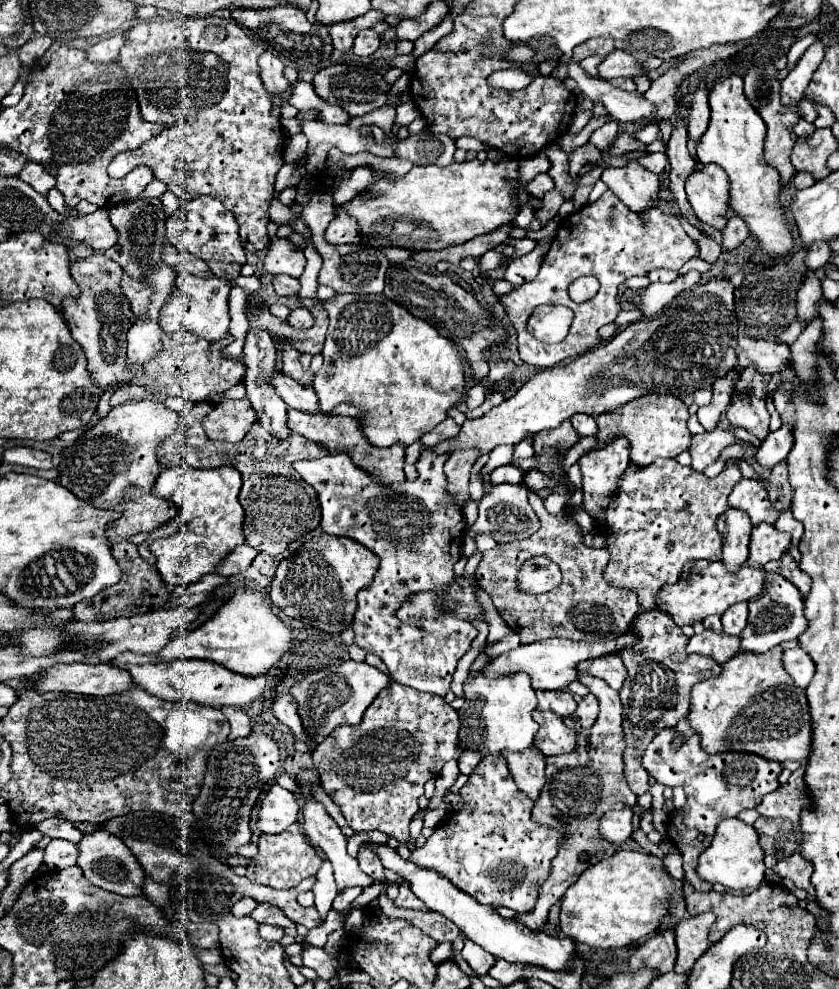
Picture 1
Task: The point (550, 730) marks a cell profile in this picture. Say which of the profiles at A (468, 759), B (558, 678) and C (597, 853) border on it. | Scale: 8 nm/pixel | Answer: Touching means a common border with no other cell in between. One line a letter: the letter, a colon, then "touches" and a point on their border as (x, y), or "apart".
A: apart
B: apart
C: touches (566, 753)

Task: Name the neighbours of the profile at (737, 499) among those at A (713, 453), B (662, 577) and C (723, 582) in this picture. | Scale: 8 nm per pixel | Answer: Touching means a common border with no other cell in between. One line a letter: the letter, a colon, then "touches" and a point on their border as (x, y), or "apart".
A: apart
B: touches (731, 491)
C: apart

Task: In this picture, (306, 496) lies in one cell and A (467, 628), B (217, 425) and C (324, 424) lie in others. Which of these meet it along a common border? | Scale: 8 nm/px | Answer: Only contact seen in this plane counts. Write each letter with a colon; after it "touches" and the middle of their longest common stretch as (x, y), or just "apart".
A: touches (308, 484)
B: touches (222, 441)
C: touches (310, 440)

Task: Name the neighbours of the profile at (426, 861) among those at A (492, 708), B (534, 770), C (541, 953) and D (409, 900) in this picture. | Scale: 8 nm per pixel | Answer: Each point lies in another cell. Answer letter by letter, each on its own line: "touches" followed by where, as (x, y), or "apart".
A: touches (492, 755)
B: touches (515, 781)
C: touches (452, 883)
D: apart

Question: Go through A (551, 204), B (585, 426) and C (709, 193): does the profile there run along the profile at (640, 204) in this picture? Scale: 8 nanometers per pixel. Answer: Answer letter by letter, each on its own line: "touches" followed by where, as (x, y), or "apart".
A: apart
B: apart
C: apart

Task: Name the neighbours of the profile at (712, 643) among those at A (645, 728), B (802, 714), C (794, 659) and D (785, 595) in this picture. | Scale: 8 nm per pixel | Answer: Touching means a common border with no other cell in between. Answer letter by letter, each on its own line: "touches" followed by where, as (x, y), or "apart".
A: touches (701, 655)
B: touches (730, 658)
C: apart
D: touches (739, 644)

